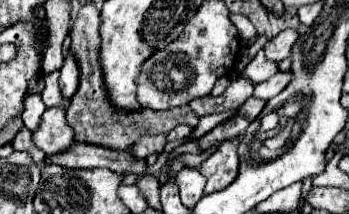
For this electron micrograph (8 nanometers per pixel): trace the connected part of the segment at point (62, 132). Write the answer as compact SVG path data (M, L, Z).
M51 107L41 115L39 127L33 131L33 143L45 155L55 155L75 141L71 141L71 129L65 123L65 111L59 107Z

